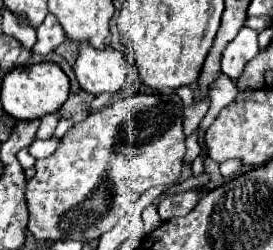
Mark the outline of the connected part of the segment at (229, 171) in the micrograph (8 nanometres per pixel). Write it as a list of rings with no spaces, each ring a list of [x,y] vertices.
[[[229,160],[229,162],[223,162],[223,164],[219,164],[219,170],[221,170],[221,176],[229,180],[229,178],[237,176],[239,172],[243,172],[245,168],[243,168],[241,164],[237,164],[237,160]]]

